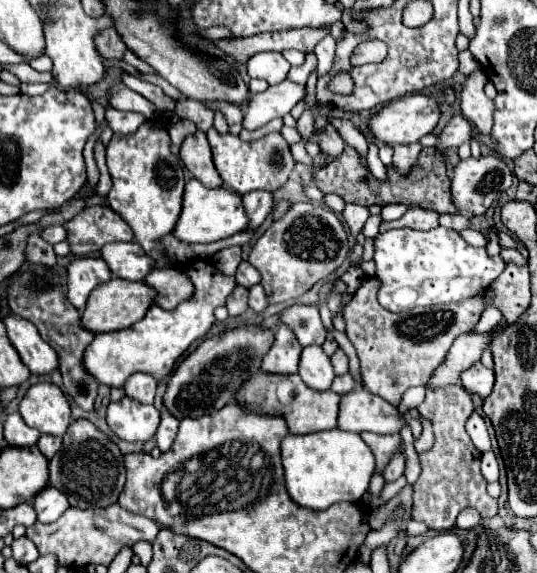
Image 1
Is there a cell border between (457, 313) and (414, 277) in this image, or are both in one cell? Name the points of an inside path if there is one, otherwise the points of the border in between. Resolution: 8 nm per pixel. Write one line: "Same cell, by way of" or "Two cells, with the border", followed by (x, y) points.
Two cells, with the border (375, 277), (380, 282), (378, 291), (379, 304), (391, 312), (404, 312), (416, 307), (459, 303), (484, 294)

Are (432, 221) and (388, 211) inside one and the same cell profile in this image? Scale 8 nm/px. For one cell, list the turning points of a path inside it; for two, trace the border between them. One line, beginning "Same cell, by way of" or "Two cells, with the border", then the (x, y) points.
Two cells, with the border (383, 221), (398, 220), (399, 218), (401, 218), (401, 216), (404, 216), (407, 213), (407, 210), (409, 210), (410, 207)

